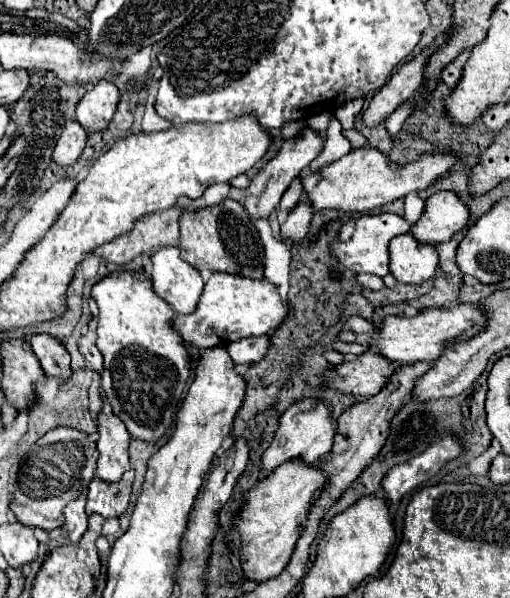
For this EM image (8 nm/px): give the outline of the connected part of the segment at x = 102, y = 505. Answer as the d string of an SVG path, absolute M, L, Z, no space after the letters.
M128 470L124 478L116 484L104 484L100 478L90 482L86 498L86 514L100 514L104 518L120 518L130 504L134 482L134 470Z

